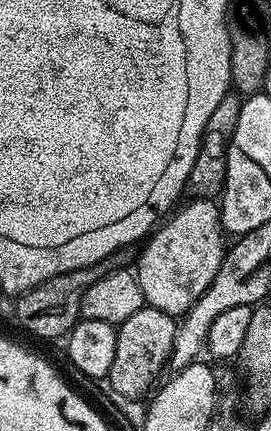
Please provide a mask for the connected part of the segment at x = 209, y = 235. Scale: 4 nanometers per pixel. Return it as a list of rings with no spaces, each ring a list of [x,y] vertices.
[[[200,196],[192,200],[194,202],[186,206],[178,205],[144,239],[145,247],[135,265],[139,288],[143,288],[146,303],[159,308],[159,312],[174,316],[186,314],[195,300],[207,292],[227,249],[227,238],[221,229],[220,205],[214,199]]]

